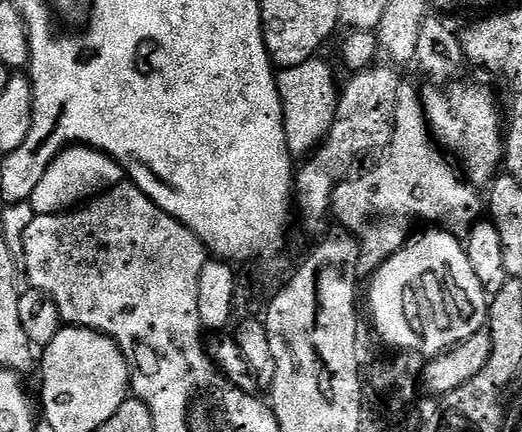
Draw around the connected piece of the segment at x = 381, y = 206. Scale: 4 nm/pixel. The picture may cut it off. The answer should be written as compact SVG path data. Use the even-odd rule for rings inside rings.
M409 83L402 84L393 118L392 139L385 150L389 179L385 179L381 187L373 183L373 187L353 187L353 191L349 191L353 215L361 211L365 227L369 227L369 211L377 211L377 215L381 215L381 211L389 211L393 219L397 219L397 215L409 215L414 221L430 219L433 222L430 224L444 225L454 235L461 237L468 232L471 223L482 218L483 199L482 196L481 199L477 196L478 188L462 178L458 168L436 144L430 143L430 139L431 132L425 119L422 94L416 92Z

